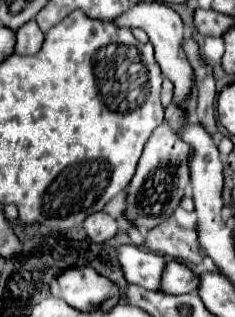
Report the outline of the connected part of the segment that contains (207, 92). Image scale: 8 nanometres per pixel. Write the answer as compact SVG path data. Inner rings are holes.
M194 39L184 41L184 51L190 57L190 65L196 73L196 101L194 101L194 113L200 117L200 123L208 129L210 135L216 133L216 119L214 119L214 77L212 67L200 57L198 43Z

